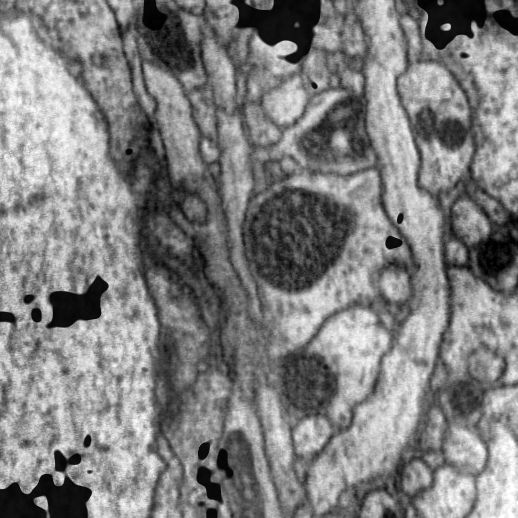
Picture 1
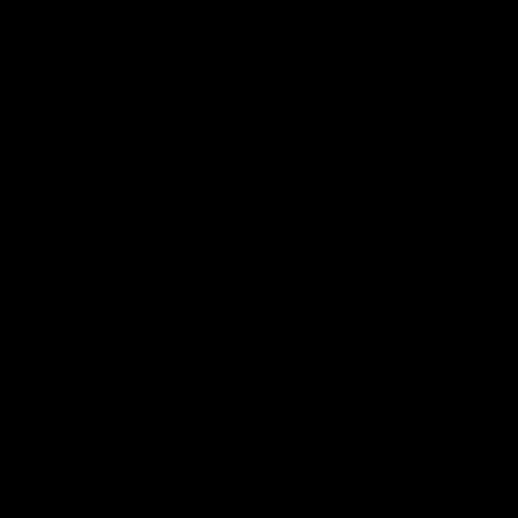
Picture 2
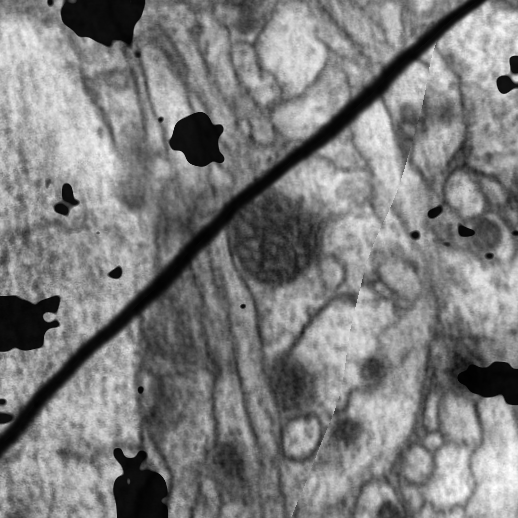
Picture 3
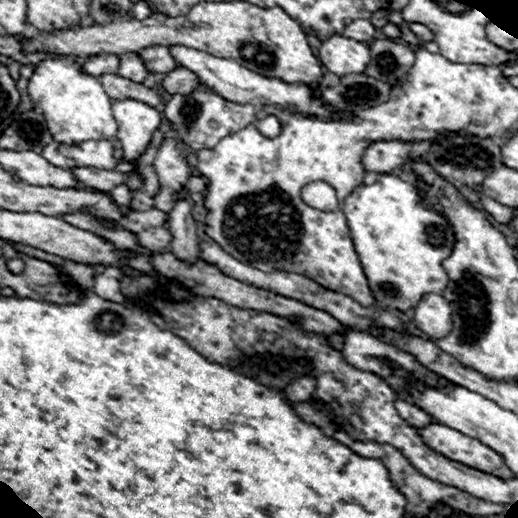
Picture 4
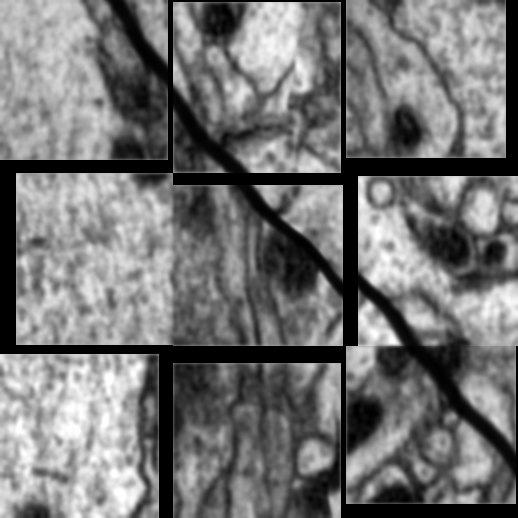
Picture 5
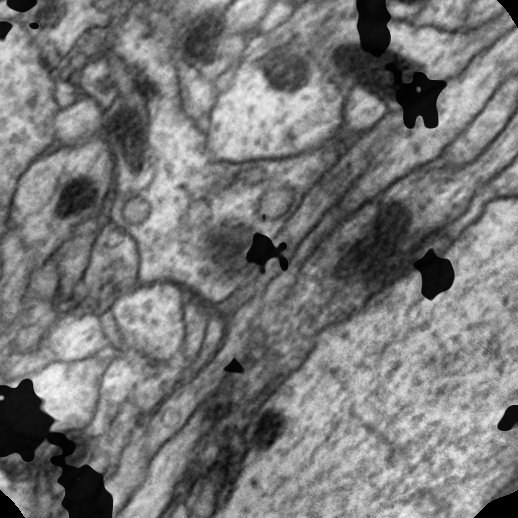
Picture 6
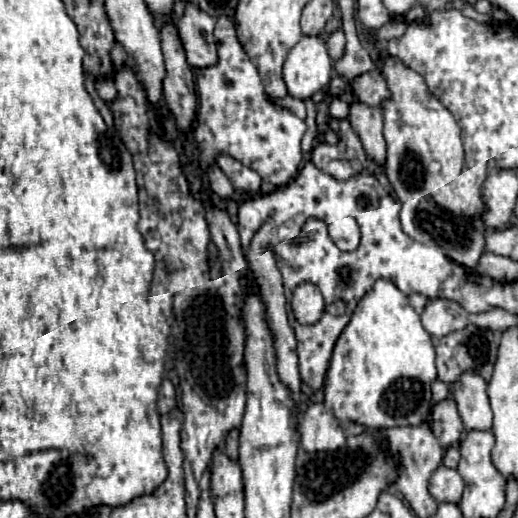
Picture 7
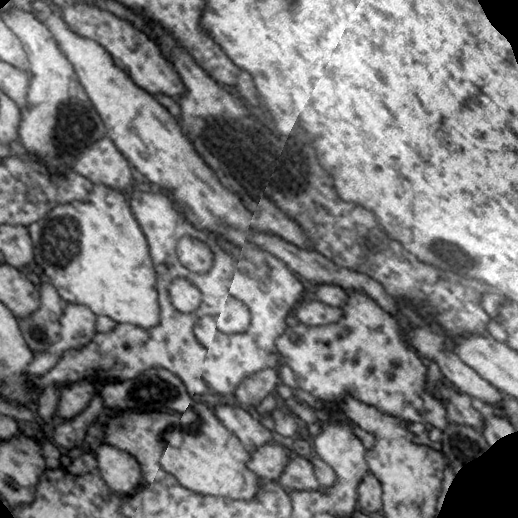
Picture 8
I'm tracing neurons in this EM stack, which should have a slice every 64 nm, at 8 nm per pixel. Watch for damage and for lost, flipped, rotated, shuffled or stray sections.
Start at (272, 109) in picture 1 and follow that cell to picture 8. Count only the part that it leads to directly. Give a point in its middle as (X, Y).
(335, 443)

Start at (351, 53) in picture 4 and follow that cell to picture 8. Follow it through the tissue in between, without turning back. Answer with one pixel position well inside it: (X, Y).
(120, 472)

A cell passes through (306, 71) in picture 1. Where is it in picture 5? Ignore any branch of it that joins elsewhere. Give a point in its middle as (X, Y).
(310, 36)

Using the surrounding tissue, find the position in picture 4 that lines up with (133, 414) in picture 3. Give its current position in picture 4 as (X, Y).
(325, 439)

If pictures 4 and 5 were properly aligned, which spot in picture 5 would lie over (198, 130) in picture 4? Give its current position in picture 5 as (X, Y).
(319, 131)

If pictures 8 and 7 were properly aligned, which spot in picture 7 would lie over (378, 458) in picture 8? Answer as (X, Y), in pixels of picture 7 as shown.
(289, 30)

